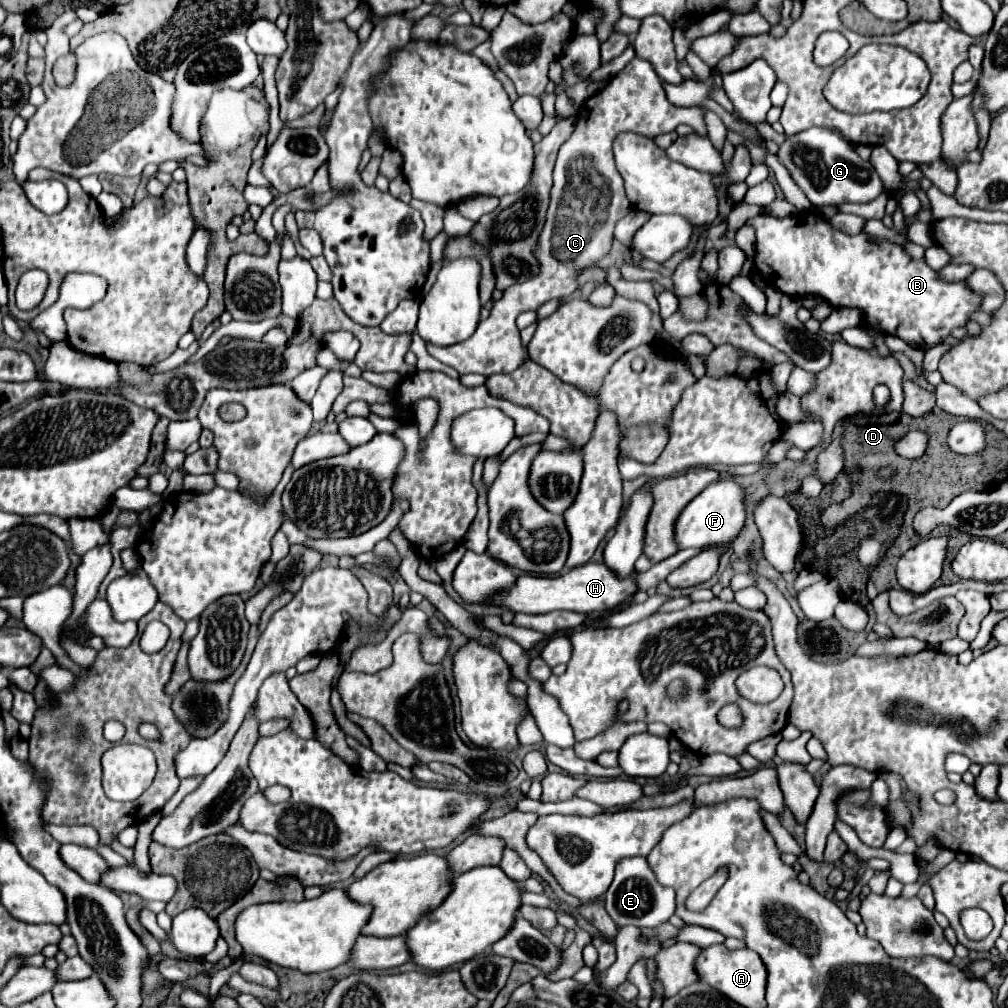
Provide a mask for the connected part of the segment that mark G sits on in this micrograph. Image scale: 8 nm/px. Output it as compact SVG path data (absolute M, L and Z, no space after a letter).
M809 128L799 134L787 136L777 152L779 162L789 170L795 184L805 192L809 202L817 208L837 206L843 202L871 202L883 192L883 182L875 168L861 160L855 148L829 128Z

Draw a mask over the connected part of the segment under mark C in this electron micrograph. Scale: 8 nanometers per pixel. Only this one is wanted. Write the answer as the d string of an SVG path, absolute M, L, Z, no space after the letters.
M633 58L617 76L609 80L603 90L593 94L579 108L575 132L559 150L547 218L537 246L533 248L533 256L539 262L539 274L527 282L509 286L503 298L493 304L491 316L479 322L477 332L469 340L449 348L433 348L427 344L429 354L439 362L455 368L459 374L477 372L491 376L517 370L521 362L529 358L527 350L521 346L521 338L515 326L517 316L525 310L537 310L553 298L561 300L575 294L575 290L579 290L579 274L609 254L615 224L631 212L631 204L623 190L623 178L617 172L613 160L613 140L621 132L637 132L655 138L665 132L675 132L679 124L689 124L699 134L707 136L703 110L697 106L673 106L667 100L653 66L647 60Z

